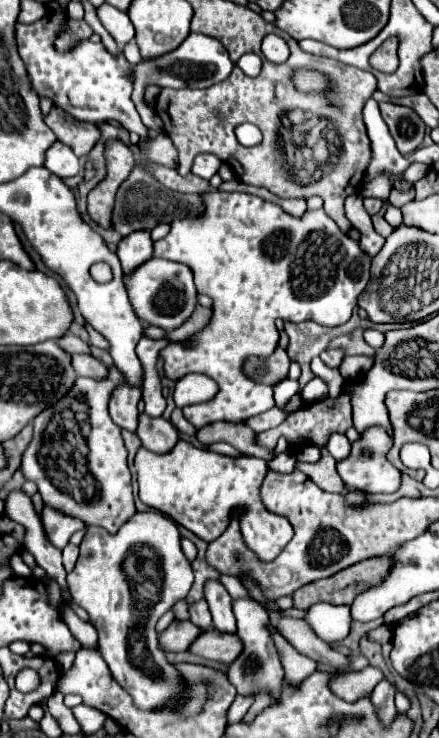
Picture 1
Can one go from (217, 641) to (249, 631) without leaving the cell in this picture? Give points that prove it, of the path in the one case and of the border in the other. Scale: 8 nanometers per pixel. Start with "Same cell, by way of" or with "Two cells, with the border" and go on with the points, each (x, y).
Two cells, with the border (228, 665), (231, 665), (241, 655), (241, 652), (244, 648), (244, 644), (241, 640), (241, 637), (237, 636), (236, 633)

